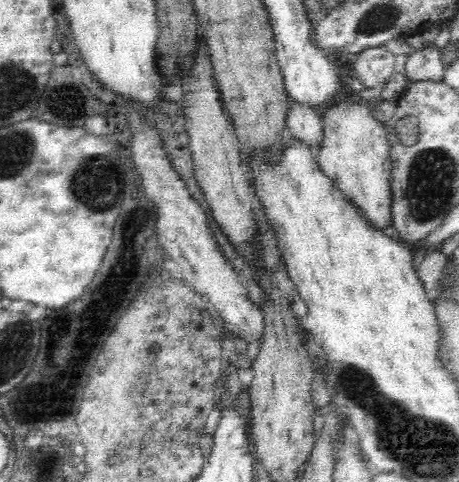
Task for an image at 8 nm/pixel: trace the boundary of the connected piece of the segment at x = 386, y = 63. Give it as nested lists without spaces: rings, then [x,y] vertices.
[[[371,47],[353,56],[353,71],[365,89],[381,86],[393,73],[396,55],[385,47]]]

